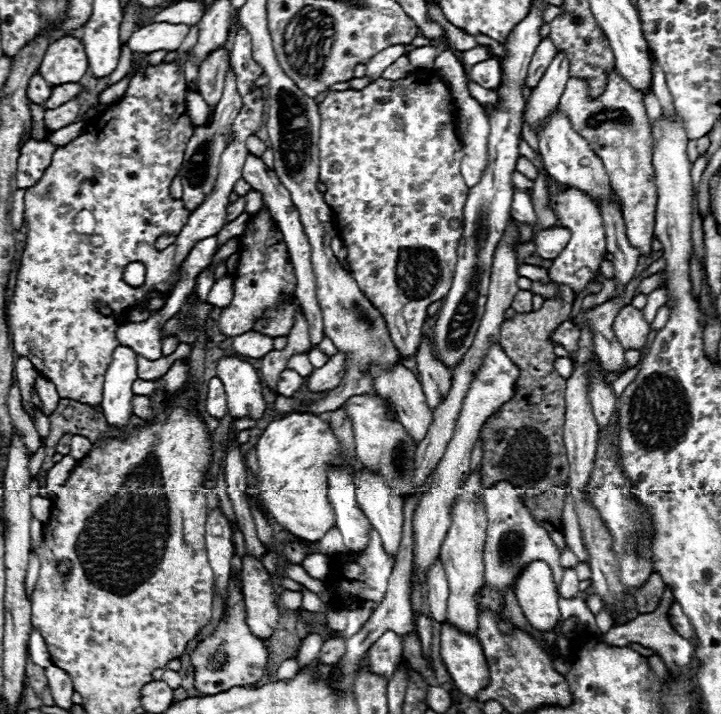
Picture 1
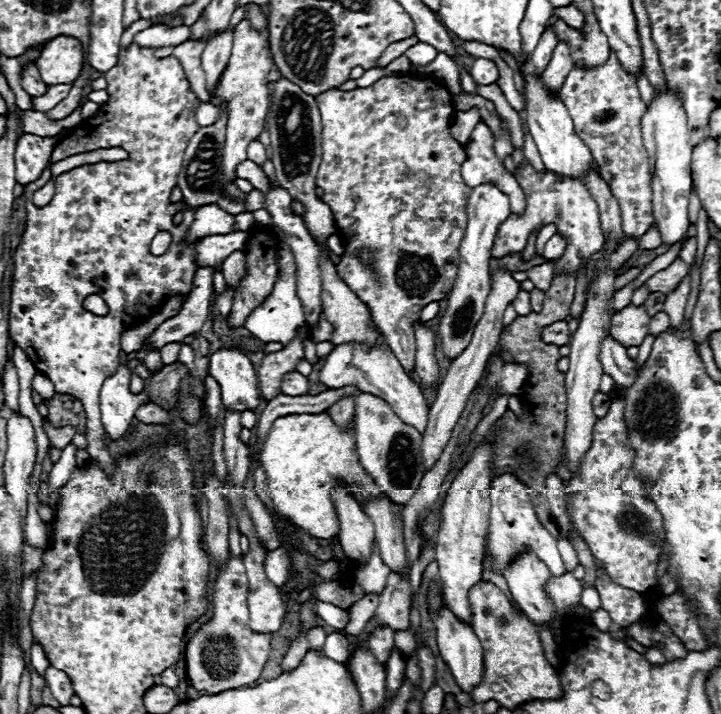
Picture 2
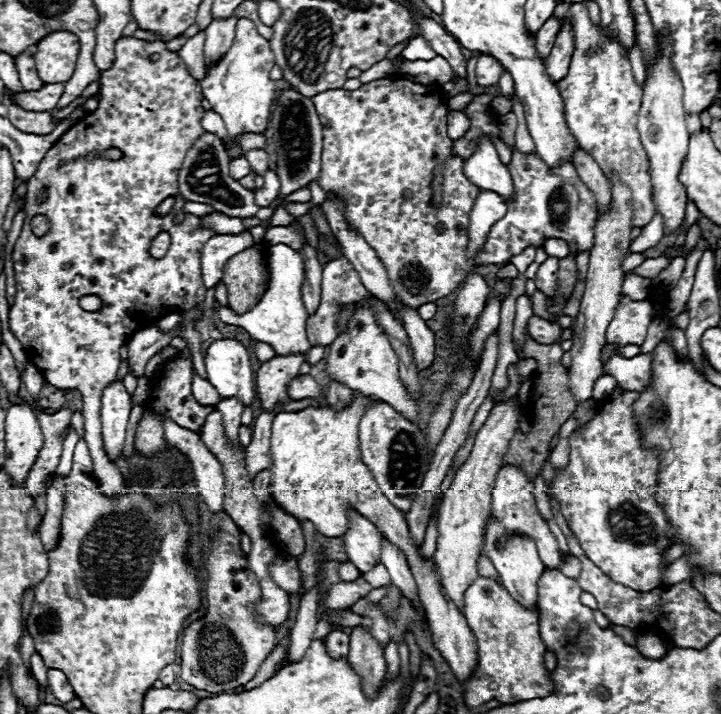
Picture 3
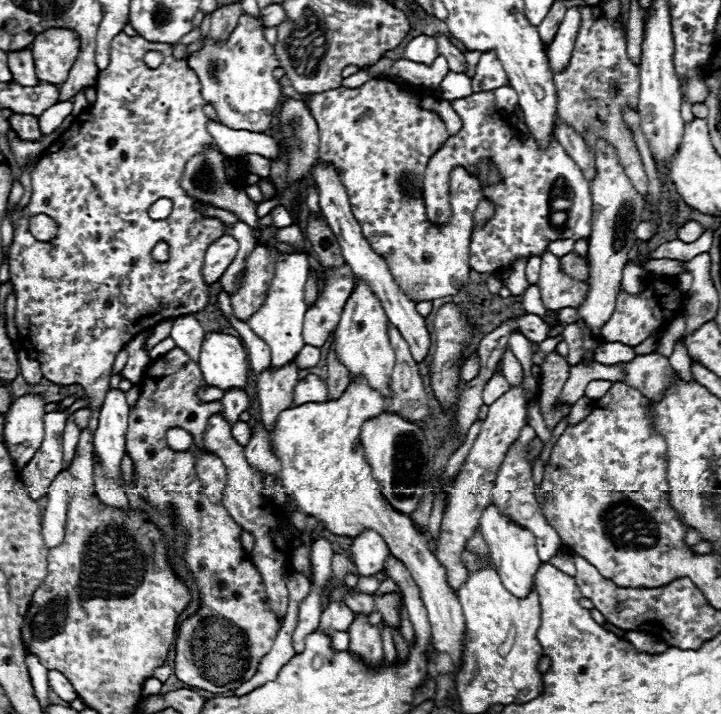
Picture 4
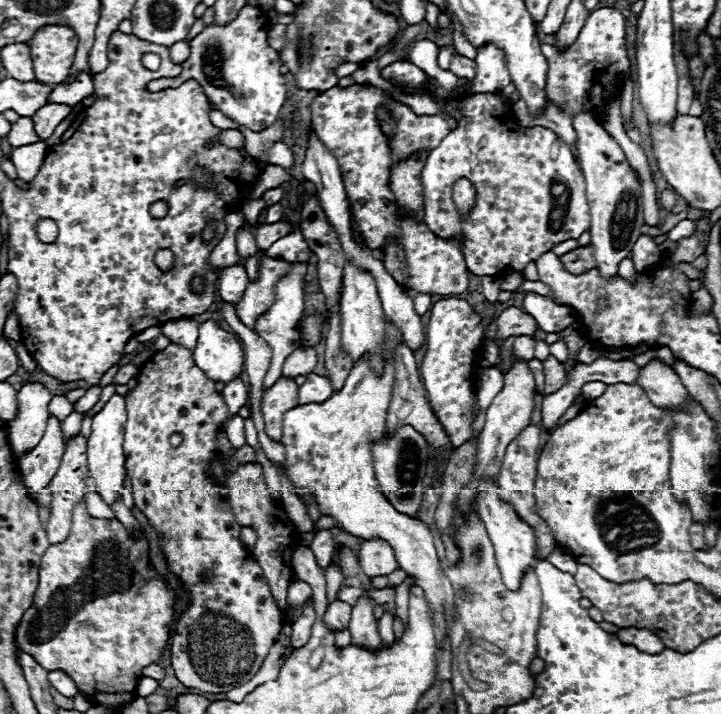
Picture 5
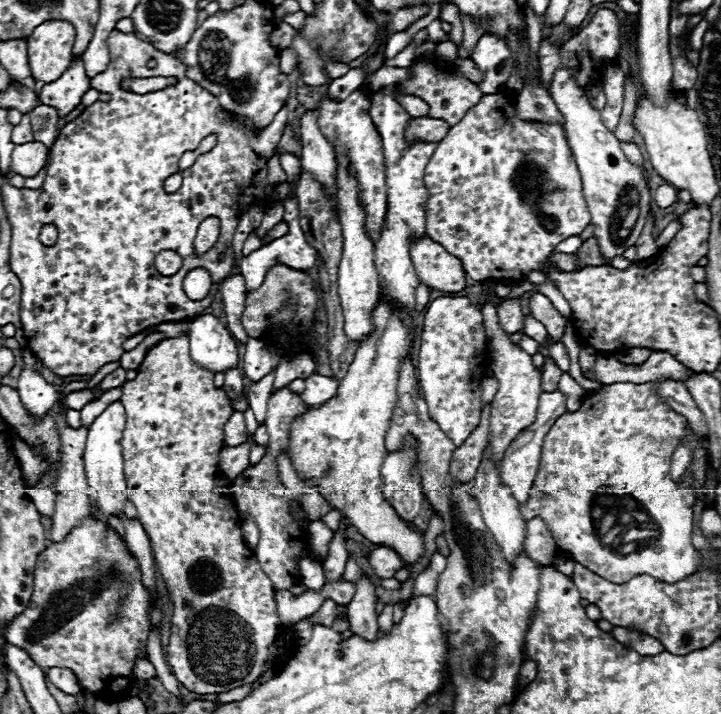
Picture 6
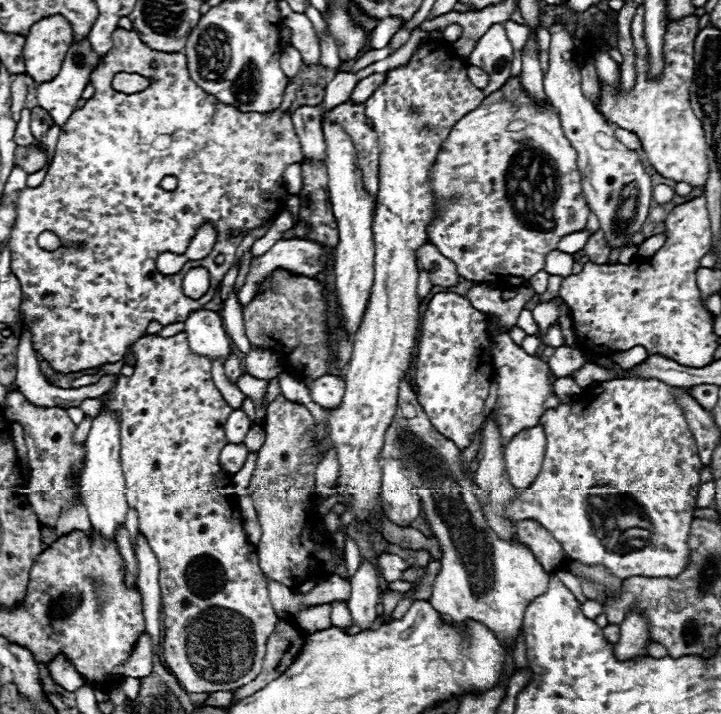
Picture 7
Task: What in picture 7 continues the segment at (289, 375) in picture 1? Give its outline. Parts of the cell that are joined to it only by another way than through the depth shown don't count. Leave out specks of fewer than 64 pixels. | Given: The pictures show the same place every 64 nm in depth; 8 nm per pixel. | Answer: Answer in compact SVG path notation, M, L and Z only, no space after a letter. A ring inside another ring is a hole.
M324 376L312 382L310 396L322 408L338 408L344 396L344 380L340 376Z

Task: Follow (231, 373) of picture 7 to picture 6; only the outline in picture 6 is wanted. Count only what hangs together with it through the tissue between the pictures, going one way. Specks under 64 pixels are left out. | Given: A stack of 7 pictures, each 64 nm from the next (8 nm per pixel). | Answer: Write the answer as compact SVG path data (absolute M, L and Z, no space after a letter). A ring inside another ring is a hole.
M232 368L232 370L228 370L228 372L226 372L224 392L226 392L228 400L234 400L236 396L244 394L244 376L242 376L240 368Z

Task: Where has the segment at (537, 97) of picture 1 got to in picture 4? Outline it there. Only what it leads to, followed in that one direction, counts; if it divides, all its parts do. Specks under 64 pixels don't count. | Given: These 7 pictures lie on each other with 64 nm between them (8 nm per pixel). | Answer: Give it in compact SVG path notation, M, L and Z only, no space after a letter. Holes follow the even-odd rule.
M568 8L558 28L558 34L554 36L554 42L548 48L548 60L554 74L564 70L566 64L570 62L578 28L580 28L580 12L578 8Z

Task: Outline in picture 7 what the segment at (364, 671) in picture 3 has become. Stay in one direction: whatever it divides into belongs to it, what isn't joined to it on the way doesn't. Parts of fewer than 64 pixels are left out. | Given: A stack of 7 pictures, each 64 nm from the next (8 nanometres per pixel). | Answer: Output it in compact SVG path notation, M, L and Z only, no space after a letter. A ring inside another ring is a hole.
M362 562L358 572L350 580L352 594L348 600L348 610L352 614L354 624L360 630L374 630L374 622L378 618L376 604L380 602L380 586L378 572L370 562Z

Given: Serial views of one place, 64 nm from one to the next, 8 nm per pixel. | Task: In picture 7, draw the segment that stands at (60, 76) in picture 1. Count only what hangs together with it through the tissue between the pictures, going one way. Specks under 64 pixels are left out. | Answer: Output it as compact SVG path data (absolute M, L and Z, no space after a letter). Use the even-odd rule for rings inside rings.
M52 16L36 22L26 36L24 46L28 76L32 76L36 82L48 82L56 78L72 38L72 26L62 16Z

